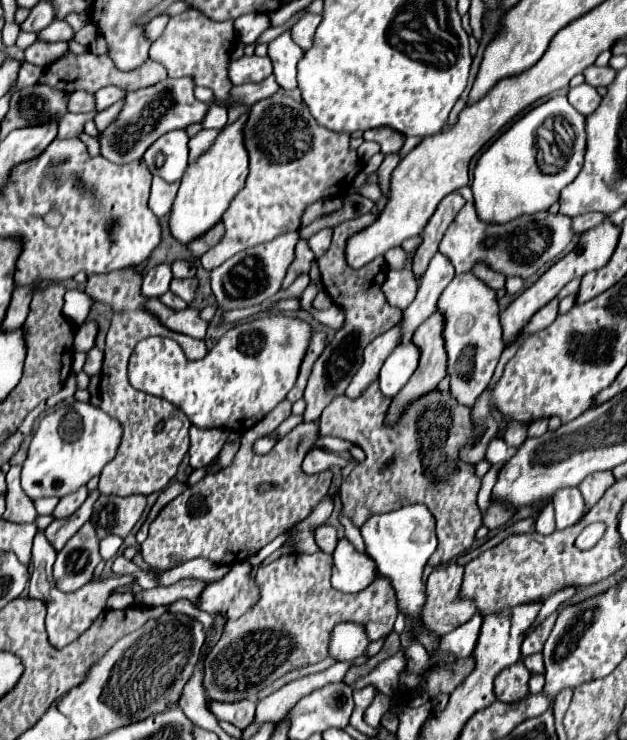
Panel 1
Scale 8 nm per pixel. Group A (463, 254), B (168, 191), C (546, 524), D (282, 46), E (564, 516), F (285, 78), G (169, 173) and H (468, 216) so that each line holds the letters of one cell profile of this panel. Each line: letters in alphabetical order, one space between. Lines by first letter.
A H
B
C
D F
E
G

